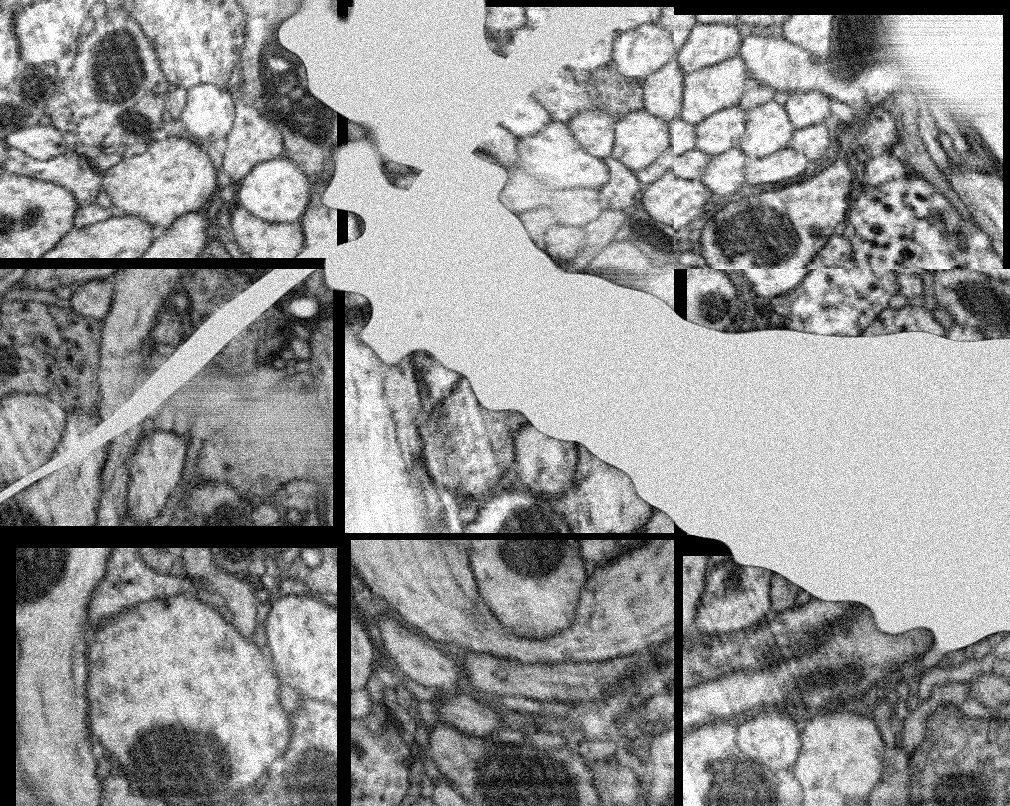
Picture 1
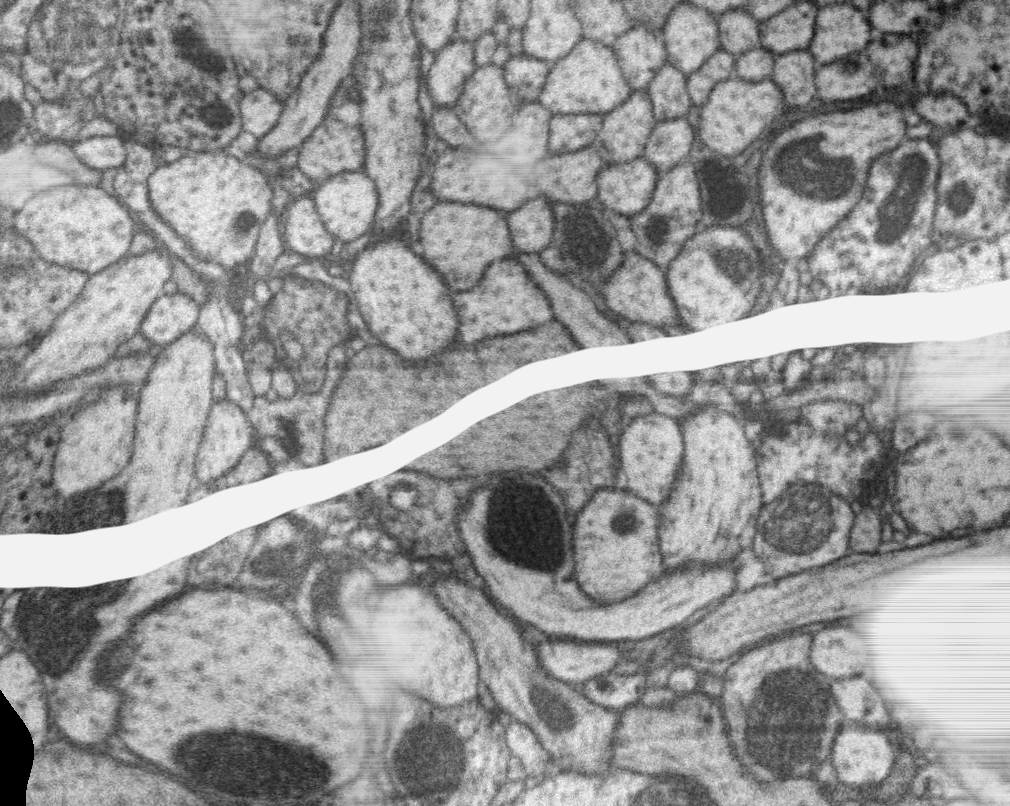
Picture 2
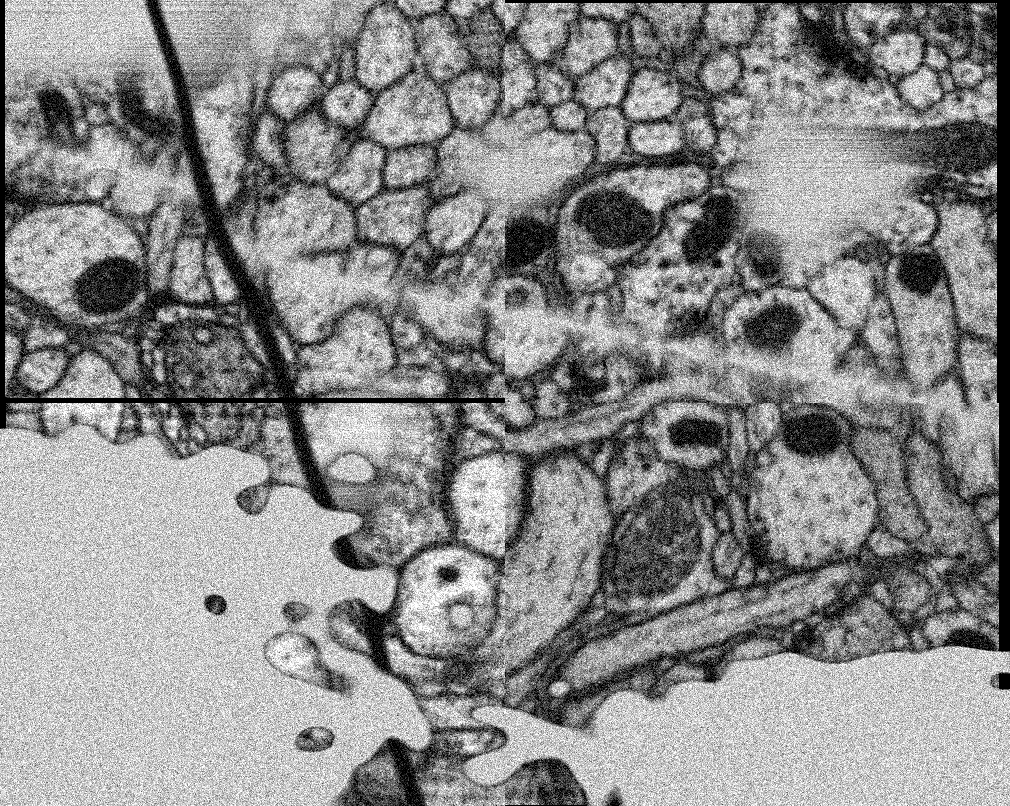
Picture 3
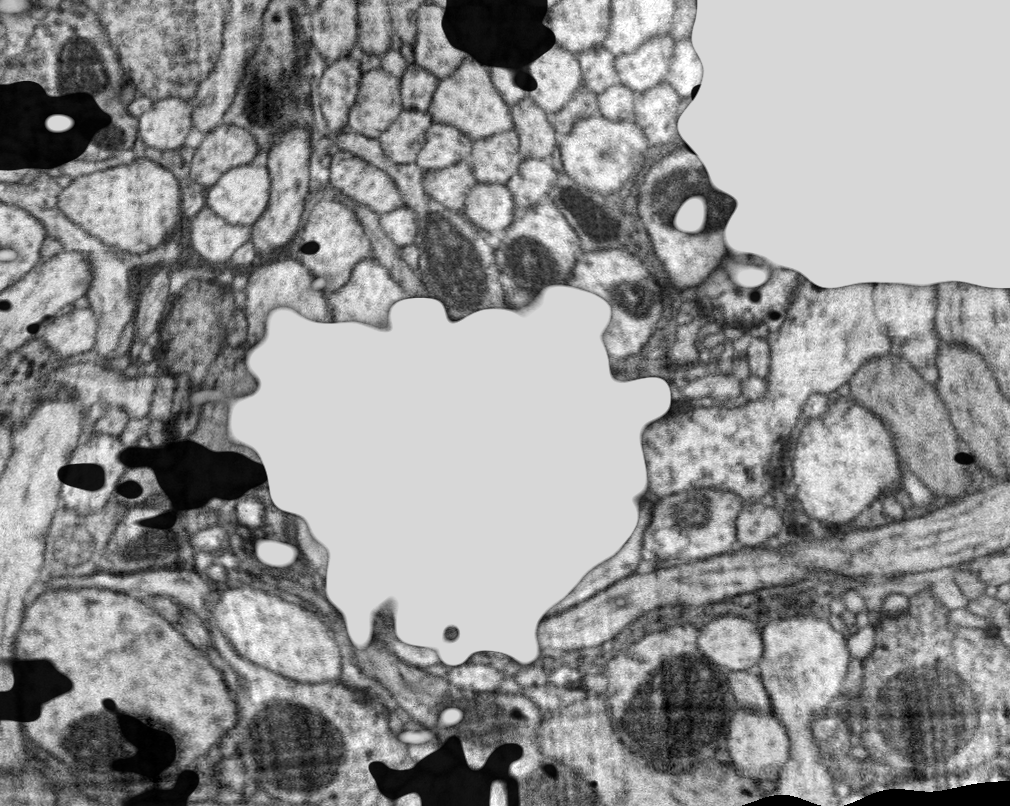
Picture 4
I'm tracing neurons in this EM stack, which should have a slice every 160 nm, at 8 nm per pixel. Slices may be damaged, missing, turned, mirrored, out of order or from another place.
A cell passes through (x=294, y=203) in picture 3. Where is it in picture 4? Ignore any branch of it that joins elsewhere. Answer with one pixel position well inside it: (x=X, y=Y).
(x=359, y=181)

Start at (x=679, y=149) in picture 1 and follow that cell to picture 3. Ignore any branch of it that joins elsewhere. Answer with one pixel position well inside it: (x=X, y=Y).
(x=554, y=87)

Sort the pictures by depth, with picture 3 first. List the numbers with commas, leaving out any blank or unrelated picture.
3, 2, 4, 1

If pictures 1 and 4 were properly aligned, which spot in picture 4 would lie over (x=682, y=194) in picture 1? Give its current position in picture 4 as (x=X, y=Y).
(x=615, y=148)

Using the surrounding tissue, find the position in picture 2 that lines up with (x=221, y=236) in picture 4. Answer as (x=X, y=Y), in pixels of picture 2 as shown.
(x=321, y=236)

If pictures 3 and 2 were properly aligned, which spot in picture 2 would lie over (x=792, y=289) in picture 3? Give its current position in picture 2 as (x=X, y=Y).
(x=985, y=246)

